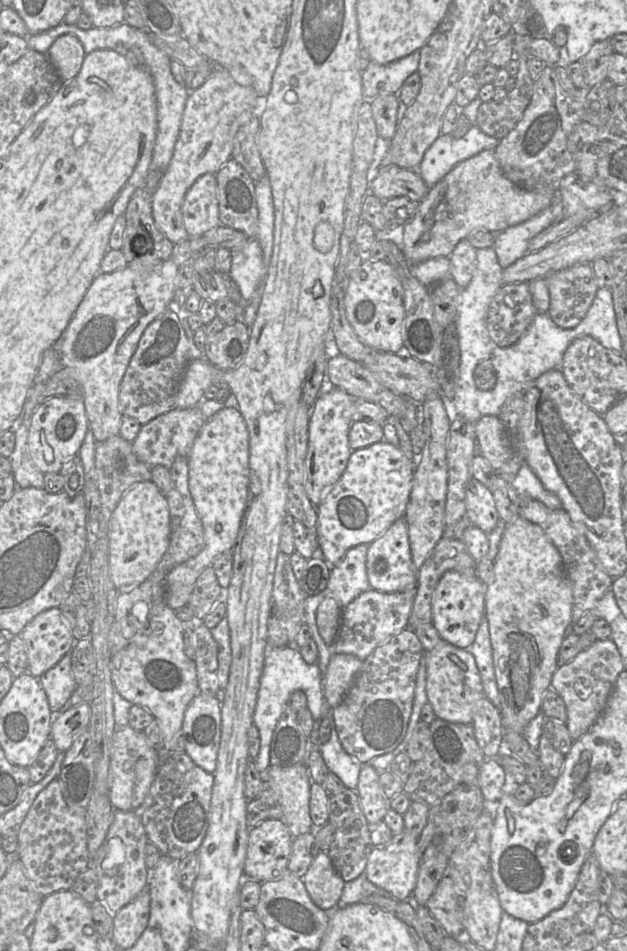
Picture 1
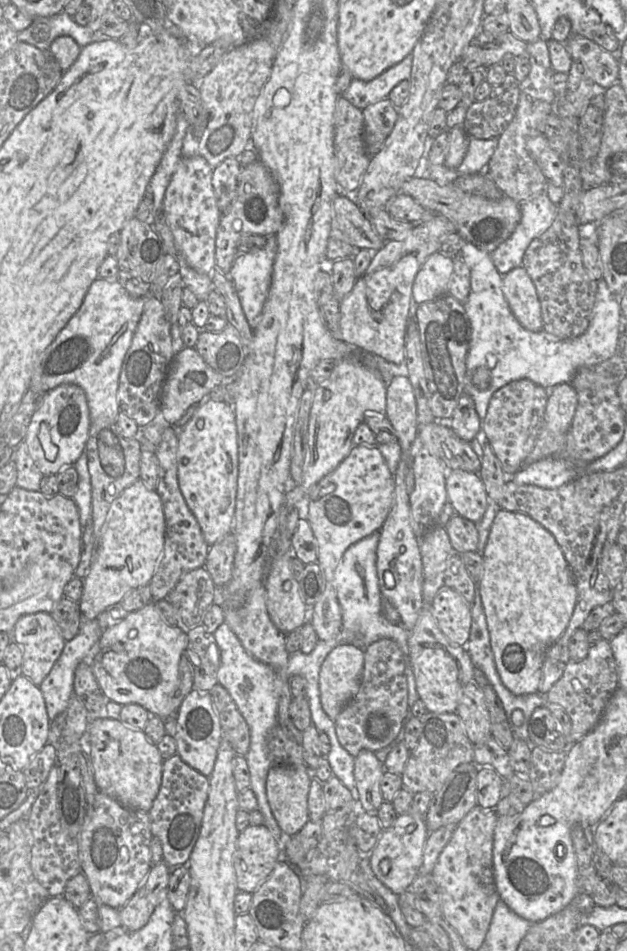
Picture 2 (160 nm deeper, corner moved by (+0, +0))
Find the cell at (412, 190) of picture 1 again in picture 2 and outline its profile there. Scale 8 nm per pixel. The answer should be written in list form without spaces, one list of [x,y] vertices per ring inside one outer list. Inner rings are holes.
[[[413,176],[402,184],[399,193],[411,196],[424,208],[446,217],[466,242],[489,254],[510,237],[521,218],[519,203],[507,196],[490,200],[466,193],[454,184],[439,185],[430,178]]]

